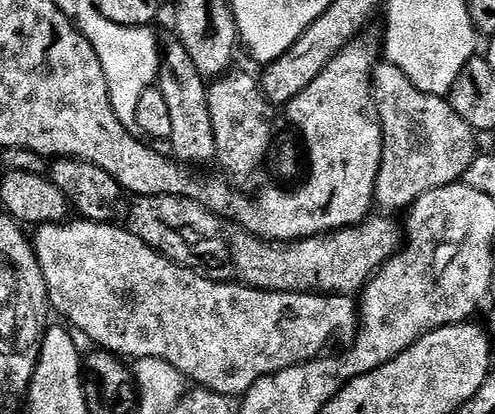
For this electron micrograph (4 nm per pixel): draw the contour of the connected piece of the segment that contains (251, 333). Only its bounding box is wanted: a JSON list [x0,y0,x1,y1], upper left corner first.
[34,220,360,396]

